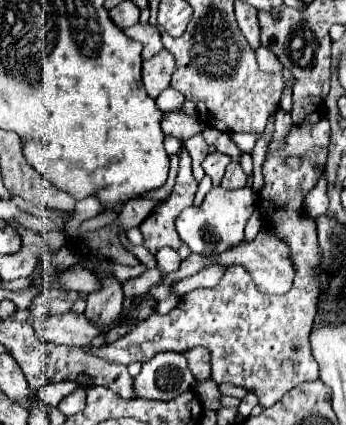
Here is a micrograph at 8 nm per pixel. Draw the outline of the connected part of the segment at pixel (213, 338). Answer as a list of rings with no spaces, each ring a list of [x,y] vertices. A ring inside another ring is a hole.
[[[322,117],[318,123],[292,125],[284,141],[284,149],[270,153],[262,165],[264,187],[258,193],[258,203],[268,221],[268,227],[278,237],[284,237],[292,249],[296,265],[294,285],[286,295],[260,293],[248,271],[240,265],[230,265],[214,289],[194,289],[180,297],[180,303],[168,313],[150,313],[130,333],[112,345],[88,347],[96,357],[116,363],[146,363],[160,351],[190,351],[198,345],[212,349],[212,379],[252,389],[262,407],[274,405],[286,391],[304,381],[318,379],[318,363],[310,351],[310,331],[318,305],[318,283],[314,283],[314,263],[318,263],[316,223],[304,217],[304,197],[318,183],[328,155],[330,125]],[[286,157],[300,157],[300,169],[286,167]]]

